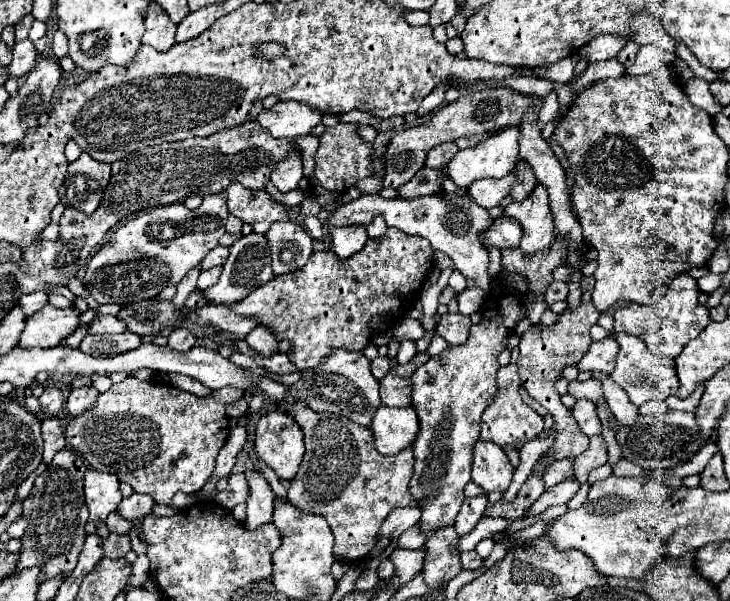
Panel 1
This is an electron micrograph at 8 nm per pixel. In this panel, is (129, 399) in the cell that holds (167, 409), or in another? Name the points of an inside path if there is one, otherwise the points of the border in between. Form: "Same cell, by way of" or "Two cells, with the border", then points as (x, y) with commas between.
Same cell, by way of (147, 410)

